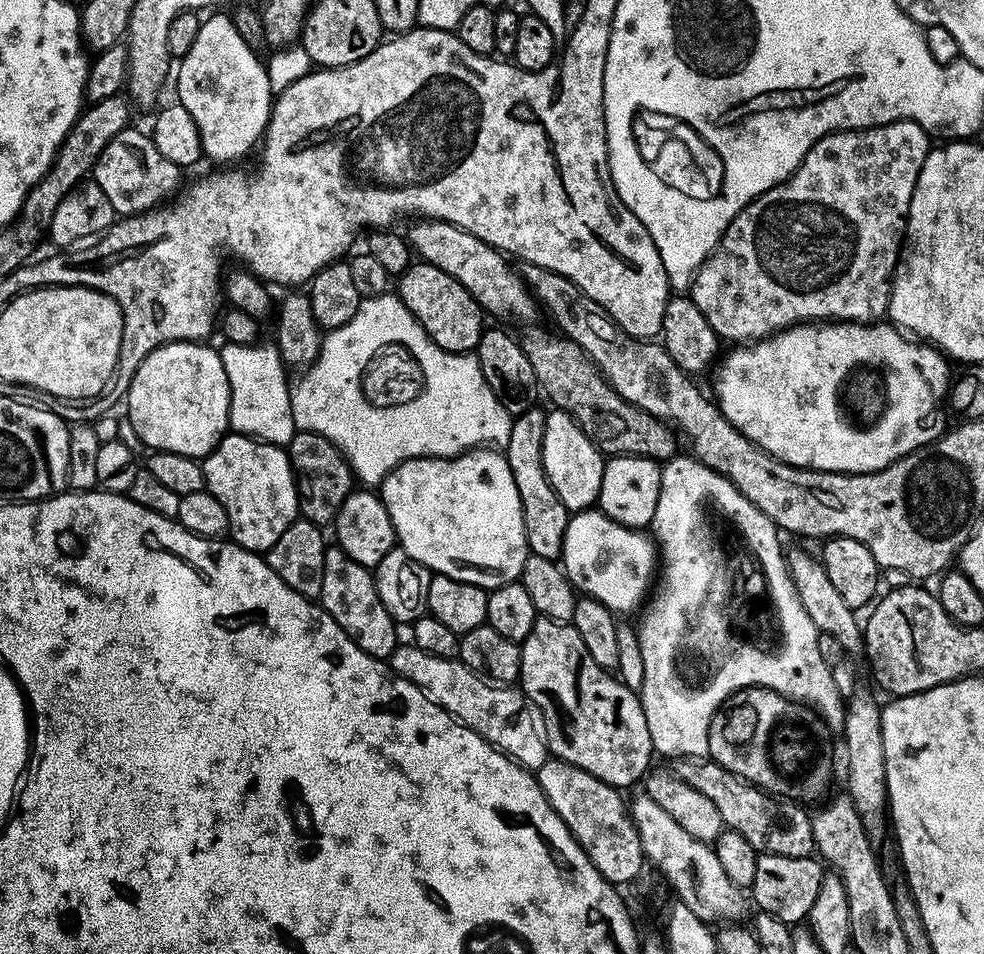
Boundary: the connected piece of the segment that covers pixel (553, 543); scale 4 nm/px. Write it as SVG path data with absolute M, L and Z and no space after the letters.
M531 408L526 410L526 414L513 419L509 441L502 447L502 451L510 466L510 474L514 474L514 486L518 486L529 553L538 558L559 561L564 554L570 513L562 498L558 498L554 486L550 486L550 478L546 478L546 466L542 466L542 434L546 434L546 412L542 408Z

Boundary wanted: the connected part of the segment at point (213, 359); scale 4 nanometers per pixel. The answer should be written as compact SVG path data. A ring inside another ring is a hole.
M181 342L178 344L163 344L160 348L155 348L148 357L142 362L142 366L138 366L138 370L134 374L132 384L128 387L126 393L126 405L128 404L128 412L126 419L132 423L134 430L138 430L138 438L142 438L145 449L155 450L158 452L173 452L174 454L186 454L187 456L195 456L203 458L209 452L216 449L217 444L224 439L229 431L228 423L228 379L226 378L226 370L222 366L222 358L219 351L214 347L207 348L209 345L204 342Z

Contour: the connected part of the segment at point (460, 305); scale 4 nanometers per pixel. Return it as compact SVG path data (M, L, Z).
M414 262L398 277L398 284L400 300L438 347L447 352L475 353L486 327L486 316L480 303L450 274L433 264Z

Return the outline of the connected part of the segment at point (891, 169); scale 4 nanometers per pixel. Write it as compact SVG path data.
M895 120L892 124L880 124L877 128L865 128L863 130L853 130L851 132L831 132L829 136L823 136L818 142L814 142L812 149L806 154L806 158L796 167L795 172L783 180L782 183L774 185L770 190L766 190L758 198L754 198L748 203L737 216L732 219L730 226L724 231L724 237L716 244L716 249L711 256L704 261L704 265L696 272L695 281L690 289L692 301L698 306L698 310L702 310L702 314L706 318L706 322L710 322L710 326L716 332L717 337L721 341L736 340L732 342L755 342L763 340L772 335L773 332L783 332L786 328L791 328L793 324L801 322L876 322L881 319L888 311L888 303L890 302L890 294L892 293L892 273L896 271L896 265L900 258L900 250L904 243L904 237L908 230L908 211L910 210L910 198L914 194L914 186L918 182L918 174L922 170L922 166L926 162L930 151L929 133L925 132L922 126L918 126L912 120Z

